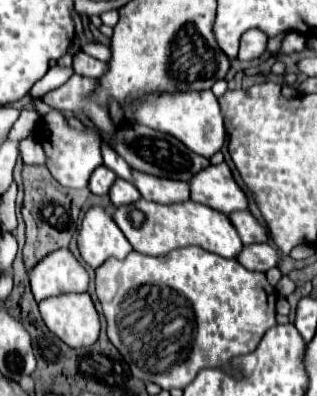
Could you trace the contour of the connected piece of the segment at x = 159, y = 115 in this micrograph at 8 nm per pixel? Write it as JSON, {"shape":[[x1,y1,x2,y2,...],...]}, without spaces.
{"shape":[[175,91,173,95,149,95,145,103,129,107,129,111,125,111,125,117,135,123,153,127,155,131,165,131,167,135,173,135,193,153,203,155,207,159,217,153,225,143,223,115,217,97,211,91]]}

